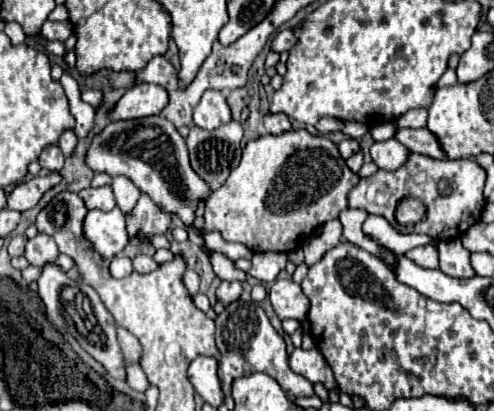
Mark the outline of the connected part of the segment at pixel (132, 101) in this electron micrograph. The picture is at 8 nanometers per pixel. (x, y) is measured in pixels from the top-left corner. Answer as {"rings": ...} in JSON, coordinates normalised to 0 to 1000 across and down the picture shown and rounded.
{"rings":[[[281,204],[257,219],[225,273],[229,292],[273,292],[322,277],[342,253],[338,214],[322,204]]]}

